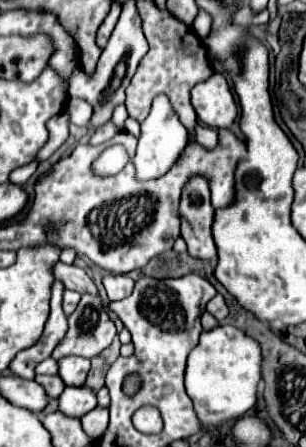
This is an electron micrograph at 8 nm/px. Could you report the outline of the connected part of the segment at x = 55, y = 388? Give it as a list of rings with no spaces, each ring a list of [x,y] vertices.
[[[55,374],[55,376],[35,376],[35,380],[47,390],[47,394],[49,394],[49,398],[59,398],[61,396],[61,392],[63,392],[63,388],[65,388],[65,382]]]

